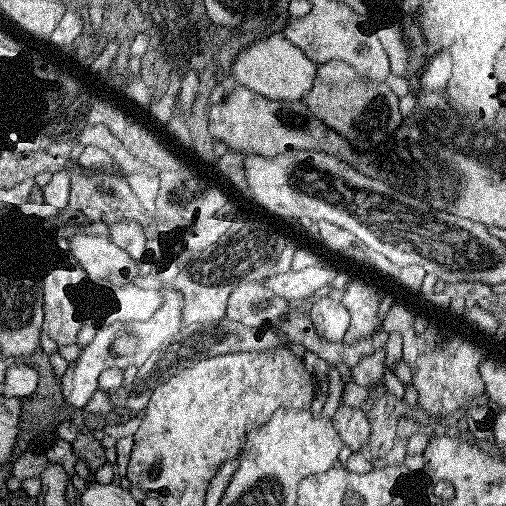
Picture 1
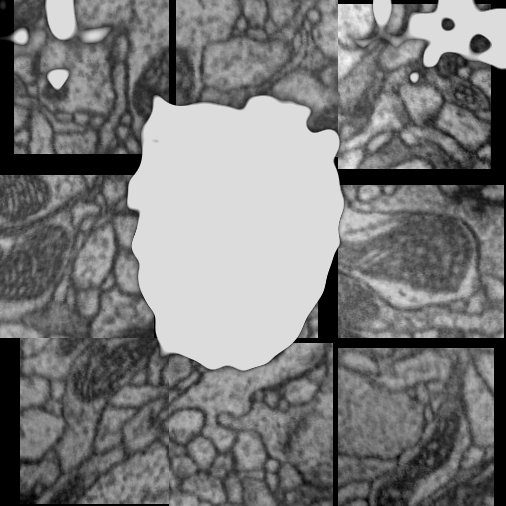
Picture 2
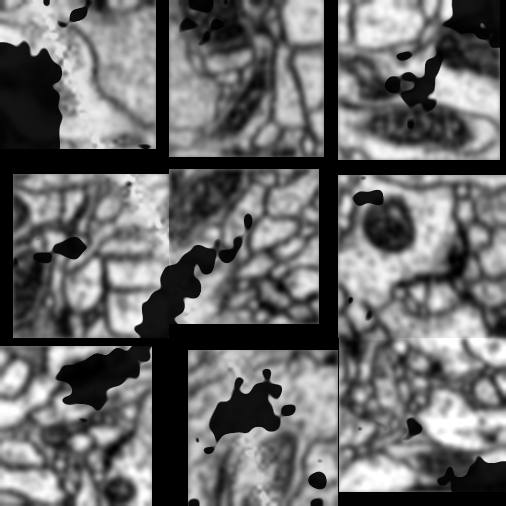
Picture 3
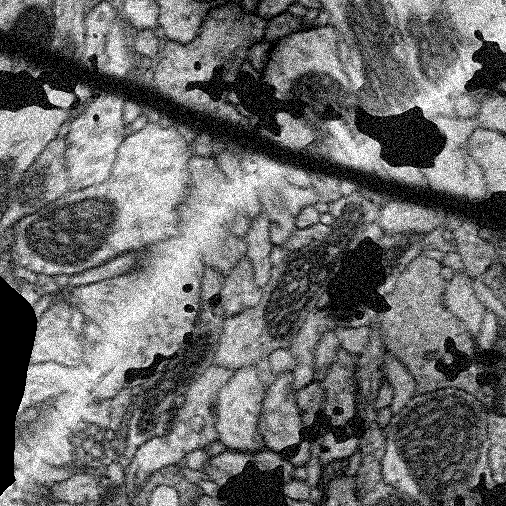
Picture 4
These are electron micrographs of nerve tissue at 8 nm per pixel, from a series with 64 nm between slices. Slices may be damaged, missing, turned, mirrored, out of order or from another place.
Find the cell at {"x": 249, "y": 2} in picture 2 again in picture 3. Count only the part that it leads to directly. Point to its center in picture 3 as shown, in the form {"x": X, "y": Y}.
{"x": 360, "y": 393}

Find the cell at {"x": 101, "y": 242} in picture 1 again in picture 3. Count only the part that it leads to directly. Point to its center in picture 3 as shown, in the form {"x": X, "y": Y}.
{"x": 121, "y": 275}

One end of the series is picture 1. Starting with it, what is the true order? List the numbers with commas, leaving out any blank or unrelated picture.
1, 4, 2, 3

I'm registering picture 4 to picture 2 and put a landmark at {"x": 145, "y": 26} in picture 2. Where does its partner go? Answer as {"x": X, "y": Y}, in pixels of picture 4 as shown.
{"x": 155, "y": 227}

